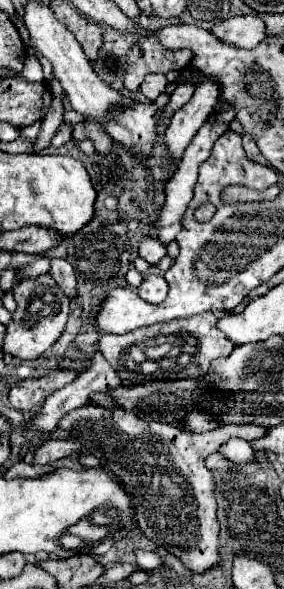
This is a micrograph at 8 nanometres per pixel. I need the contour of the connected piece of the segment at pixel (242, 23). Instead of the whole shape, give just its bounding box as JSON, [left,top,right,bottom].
[210,16,266,48]

